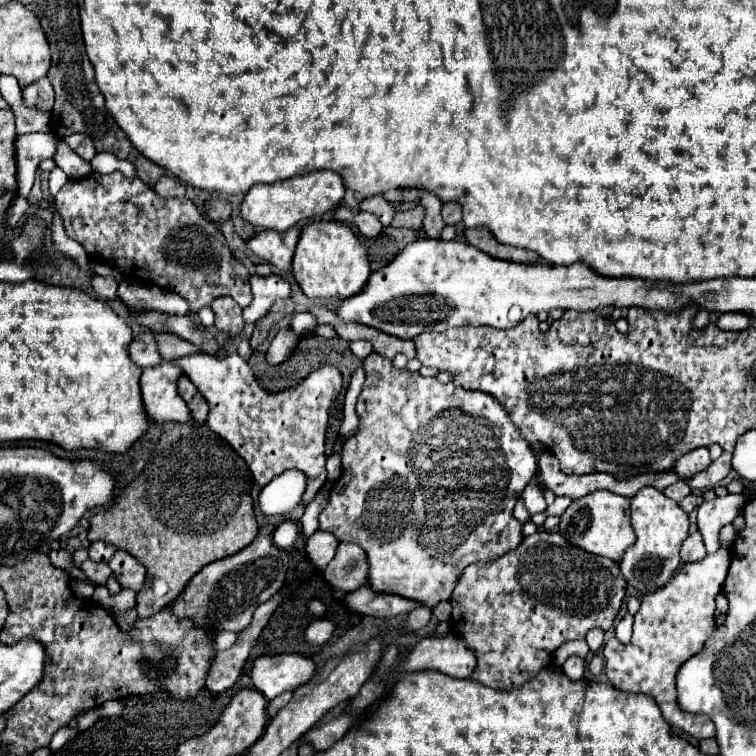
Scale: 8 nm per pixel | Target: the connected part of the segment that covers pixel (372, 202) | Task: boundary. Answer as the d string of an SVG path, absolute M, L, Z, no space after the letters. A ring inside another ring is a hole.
M378 195L378 197L362 199L362 201L360 201L360 209L362 209L362 211L368 211L368 213L374 213L384 227L390 227L392 219L394 219L394 215L396 215L394 207L392 207L384 197L380 197L380 195Z

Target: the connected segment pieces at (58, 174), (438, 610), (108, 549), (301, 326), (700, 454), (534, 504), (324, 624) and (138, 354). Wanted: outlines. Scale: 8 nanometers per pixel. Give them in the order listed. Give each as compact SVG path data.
M60 167L52 169L52 173L50 173L50 195L56 197L66 181L68 181L68 177L66 177L66 173Z
M442 601L432 609L432 613L439 621L448 621L451 617L451 611L452 607L449 601Z
M94 541L90 547L88 547L88 553L90 553L90 559L98 561L98 563L108 563L108 559L114 555L114 547L110 543L104 543L104 541Z
M302 311L300 315L296 315L296 317L292 319L290 325L292 325L292 329L294 329L300 337L308 337L308 335L316 333L316 329L318 329L318 319L316 319L312 313Z
M700 447L700 449L694 449L694 451L688 451L686 455L682 455L678 459L678 463L674 465L674 471L682 477L690 477L694 473L700 473L704 471L708 465L712 463L710 459L710 453L706 447Z
M534 477L534 481L530 481L526 485L526 491L522 493L522 501L526 505L526 511L530 515L536 515L536 513L542 513L546 509L546 503L544 503L544 497L542 497L542 491L538 487L538 479Z
M328 619L312 621L304 631L304 641L310 645L324 645L334 631L334 625Z
M146 331L146 333L138 333L130 347L128 347L128 353L130 353L130 359L138 365L138 367L154 367L162 361L162 357L158 355L158 347L156 347L156 339L154 339L154 333Z

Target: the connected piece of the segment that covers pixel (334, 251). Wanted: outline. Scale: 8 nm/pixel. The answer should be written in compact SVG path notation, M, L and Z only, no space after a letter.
M318 221L302 227L292 259L292 273L306 297L346 299L366 285L366 279L370 277L370 263L366 247L348 225L338 221Z

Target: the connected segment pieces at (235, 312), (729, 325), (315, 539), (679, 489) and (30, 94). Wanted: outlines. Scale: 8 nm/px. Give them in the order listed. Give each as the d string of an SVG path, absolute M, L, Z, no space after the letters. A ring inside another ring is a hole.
M218 297L212 303L212 311L214 311L214 327L228 335L228 337L240 337L244 331L244 319L242 319L242 307L238 307L238 303L234 303L234 299L230 297Z
M722 313L718 319L718 327L724 327L726 331L744 331L752 325L754 317L748 317L744 313Z
M318 529L306 541L306 553L308 553L310 561L320 571L324 571L326 565L332 561L334 553L336 553L336 547L338 547L338 541L336 541L336 537L330 531L320 531Z
M674 483L674 485L670 485L670 487L666 487L664 489L664 495L666 497L670 497L670 499L674 499L674 501L682 501L686 495L690 495L692 493L692 489L686 485L686 483Z
M48 77L24 87L22 89L22 101L26 107L34 107L34 109L50 113L52 105L54 105L54 91L52 91Z

